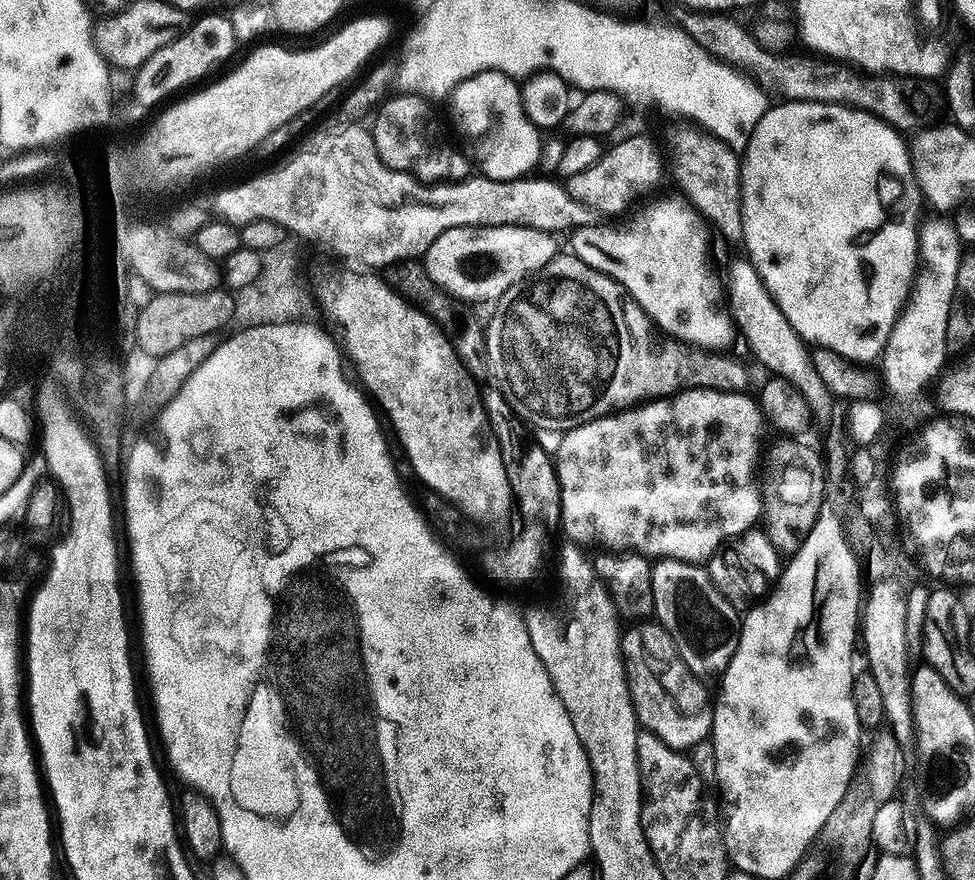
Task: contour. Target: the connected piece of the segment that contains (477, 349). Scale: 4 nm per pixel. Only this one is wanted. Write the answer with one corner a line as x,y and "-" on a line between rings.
419,259
399,260
396,264
390,264
382,272
385,282
398,293
402,299
420,308
432,321
446,334
446,338
454,346
458,358
466,366
466,370
474,378
480,378
488,372
488,347
486,346
486,328
474,313
469,305
451,296
442,286
438,286
430,278
430,274
424,269

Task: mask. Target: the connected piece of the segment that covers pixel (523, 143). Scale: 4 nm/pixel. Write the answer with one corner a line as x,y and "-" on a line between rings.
483,72
466,78
452,92
450,105
452,104
452,120
456,128
472,140
472,152
474,164
478,167
479,175
488,176
491,180
523,180
529,175
528,172
537,167
540,162
540,147
542,143
541,129
526,114
520,97
520,84
515,79
501,72

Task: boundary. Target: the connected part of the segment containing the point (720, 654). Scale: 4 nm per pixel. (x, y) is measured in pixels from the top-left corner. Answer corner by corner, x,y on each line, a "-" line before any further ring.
657,559
652,564
652,606
658,623
670,634
682,662
691,672
701,678
719,677
730,666
730,658
734,658
734,650
738,650
740,637
741,613
726,598
708,576
707,567
699,564
687,564
685,560

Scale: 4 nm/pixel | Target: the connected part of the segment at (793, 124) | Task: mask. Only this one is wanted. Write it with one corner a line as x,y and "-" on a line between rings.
790,100
787,102
773,103
769,107
766,114
762,114
762,118
758,122
758,126
754,126
753,133
750,135
749,144
745,146
742,159
740,161
740,178
741,178
741,218
742,218
742,245
748,251
747,259
751,261
753,267
756,268
757,274
760,275
761,281
765,284
766,290
772,296
774,302
781,308
782,314
786,316
787,322
790,322
797,334
809,346
818,348
829,348
846,357
847,360
853,361
861,366
868,366
868,363
879,361
886,342
890,338
890,330
894,326
897,316
904,305
904,301
908,297
908,293
912,288
912,281
916,279
916,270
918,267
918,225
921,223
920,204
922,205
922,193
920,187
916,185
916,175
912,169
912,153
910,144
907,139
903,140
901,133
893,128
891,124
885,120
879,120
874,114
863,112
857,108
849,108
847,104
819,104
816,100

